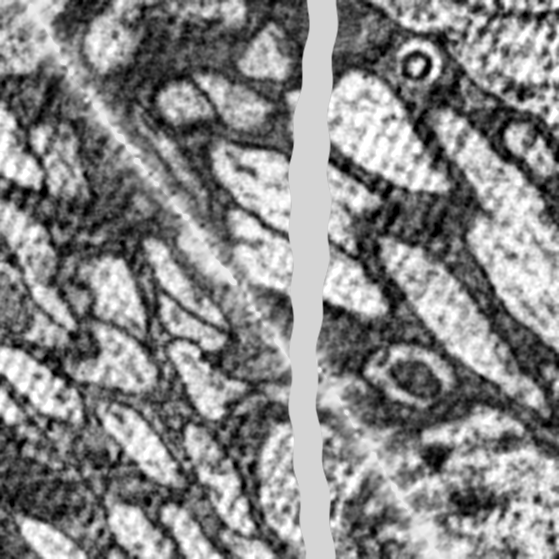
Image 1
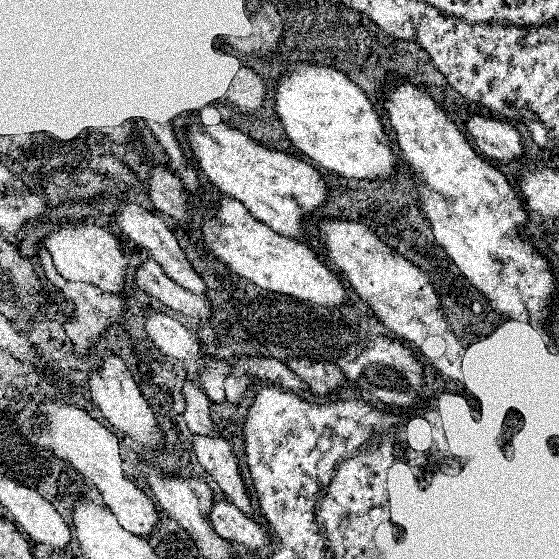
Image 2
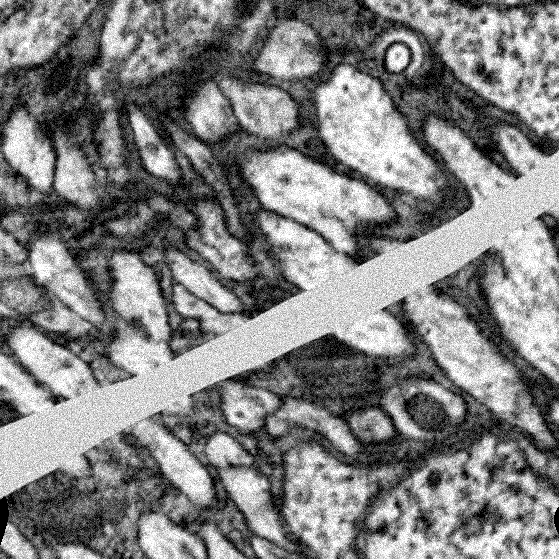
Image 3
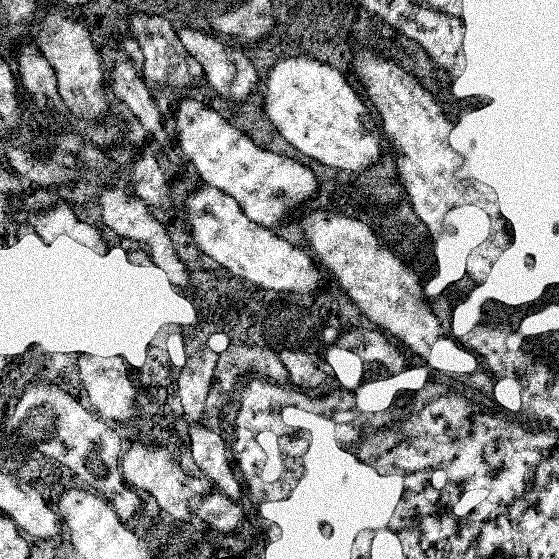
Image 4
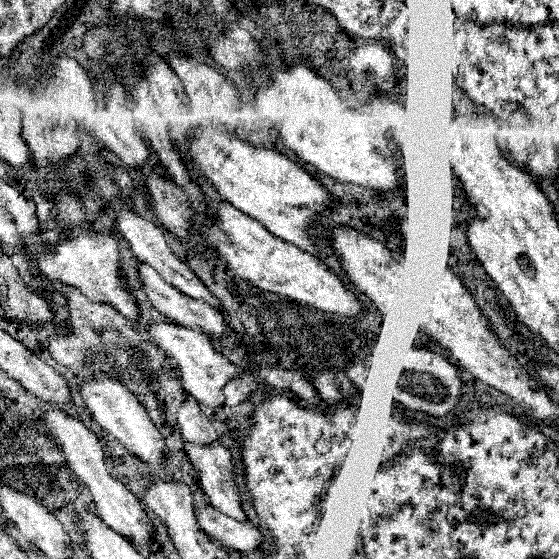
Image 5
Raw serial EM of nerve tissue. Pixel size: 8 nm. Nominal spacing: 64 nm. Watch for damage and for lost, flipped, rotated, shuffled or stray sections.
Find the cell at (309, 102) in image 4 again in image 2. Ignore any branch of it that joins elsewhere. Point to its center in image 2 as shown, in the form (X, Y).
(329, 118)

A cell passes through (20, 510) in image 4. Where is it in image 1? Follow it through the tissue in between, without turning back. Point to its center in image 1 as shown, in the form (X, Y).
(61, 554)

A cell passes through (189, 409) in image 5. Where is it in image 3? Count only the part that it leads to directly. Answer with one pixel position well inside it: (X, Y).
(225, 452)

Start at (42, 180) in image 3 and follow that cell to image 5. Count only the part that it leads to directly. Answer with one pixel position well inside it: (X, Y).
(3, 119)

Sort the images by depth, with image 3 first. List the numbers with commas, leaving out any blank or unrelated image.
3, 1, 5, 2, 4

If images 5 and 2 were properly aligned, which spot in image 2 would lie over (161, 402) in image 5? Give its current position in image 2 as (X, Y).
(173, 404)

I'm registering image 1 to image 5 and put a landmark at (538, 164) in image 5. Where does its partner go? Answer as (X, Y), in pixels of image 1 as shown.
(526, 153)

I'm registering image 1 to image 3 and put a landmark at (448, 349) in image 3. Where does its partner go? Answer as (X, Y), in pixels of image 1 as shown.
(450, 320)

